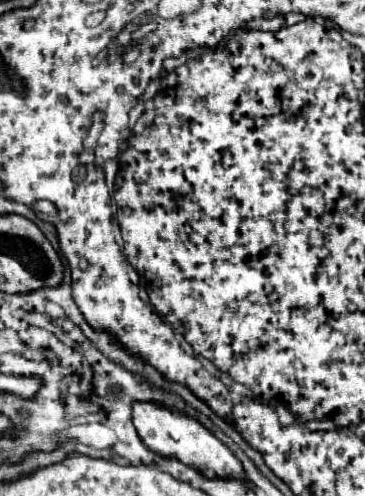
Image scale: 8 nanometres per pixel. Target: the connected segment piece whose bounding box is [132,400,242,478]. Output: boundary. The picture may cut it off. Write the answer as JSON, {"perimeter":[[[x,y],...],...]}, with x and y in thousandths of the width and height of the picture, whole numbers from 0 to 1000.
{"perimeter":[[[373,806],[362,823],[367,823],[367,859],[373,859],[389,891],[411,907],[422,907],[444,919],[477,919],[504,935],[553,948],[553,956],[652,956],[652,964],[663,964],[658,927],[630,911],[625,899],[614,899],[570,863],[559,863],[526,839],[455,823],[433,810]]]}

